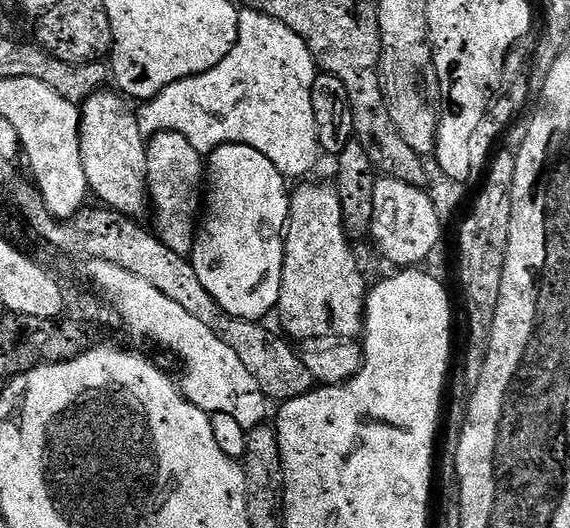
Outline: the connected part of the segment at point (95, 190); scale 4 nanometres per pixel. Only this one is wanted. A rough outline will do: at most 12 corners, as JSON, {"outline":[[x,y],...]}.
{"outline":[[115,94],[79,108],[81,167],[105,208],[149,202],[146,139]]}

